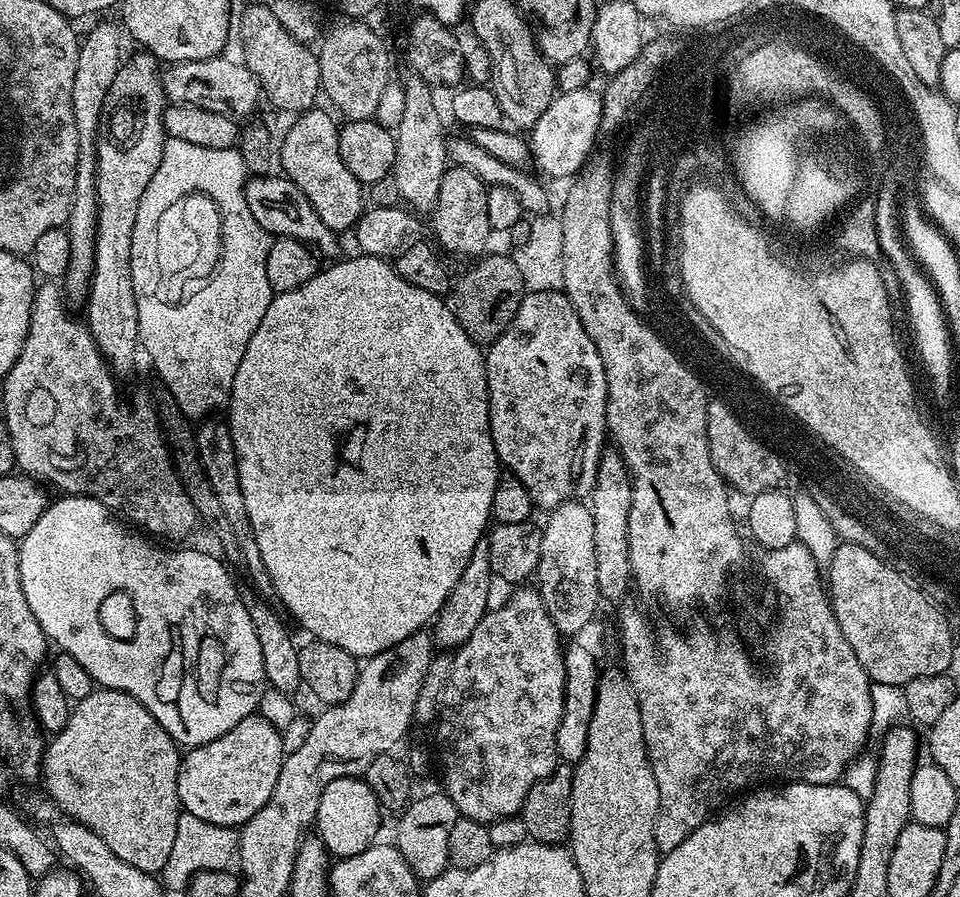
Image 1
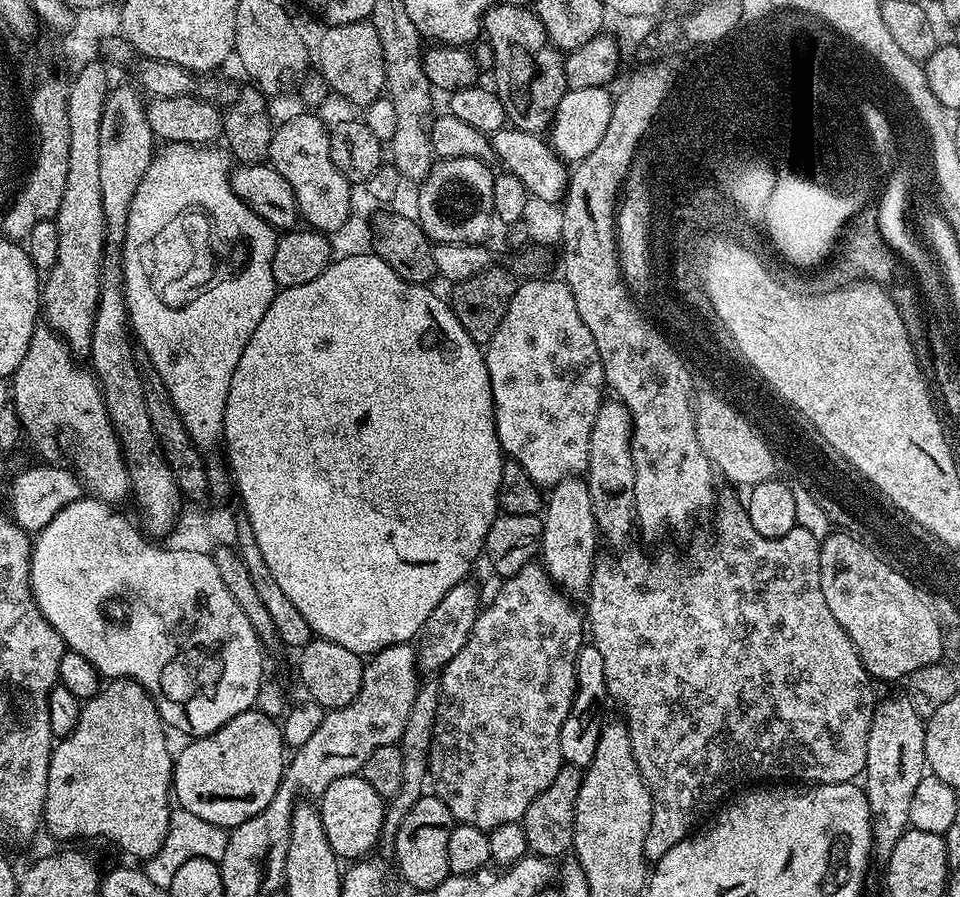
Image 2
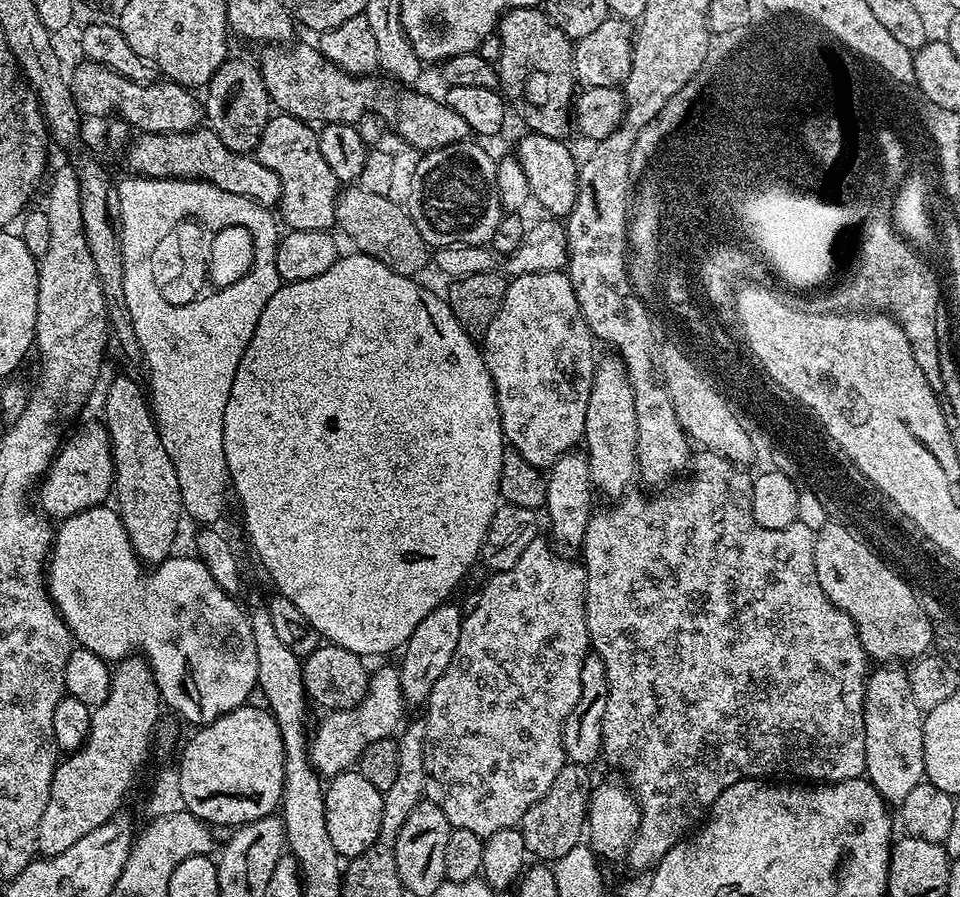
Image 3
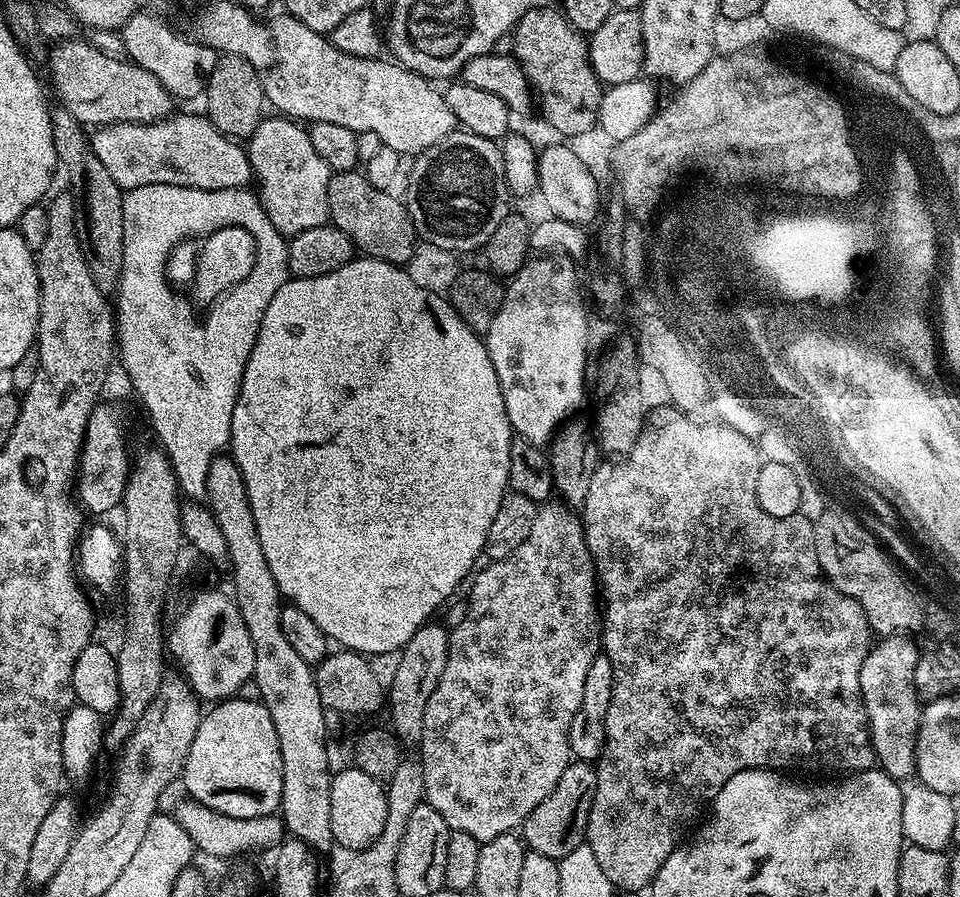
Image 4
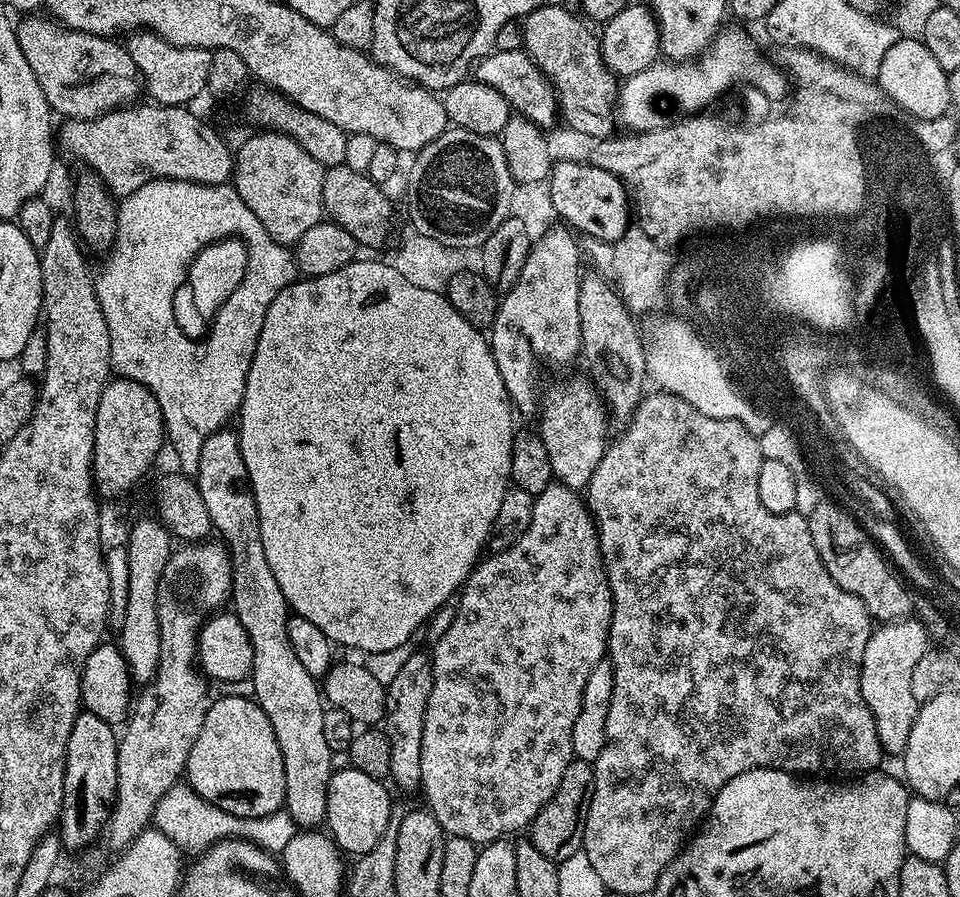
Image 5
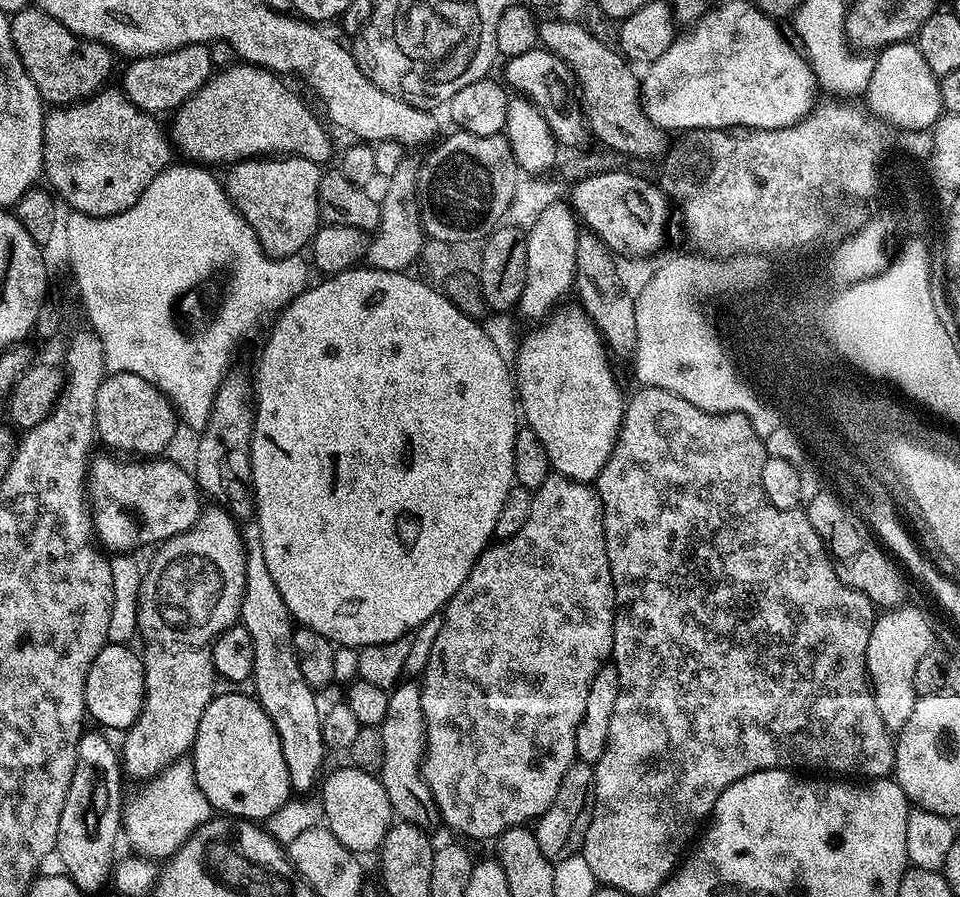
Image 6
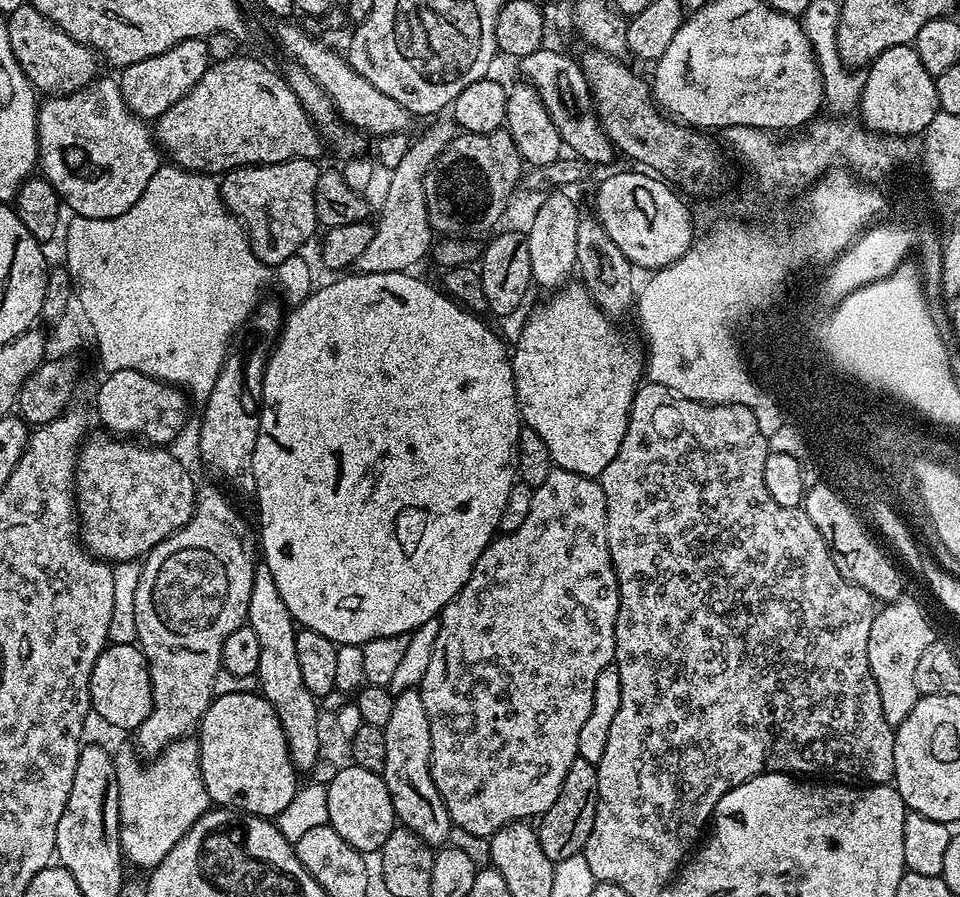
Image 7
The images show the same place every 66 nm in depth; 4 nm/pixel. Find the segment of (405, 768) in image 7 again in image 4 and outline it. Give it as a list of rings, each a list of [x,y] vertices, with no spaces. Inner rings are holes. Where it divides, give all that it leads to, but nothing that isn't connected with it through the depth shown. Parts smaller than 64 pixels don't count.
[[[436,623],[422,625],[414,634],[414,638],[404,644],[394,682],[386,689],[386,711],[392,715],[390,731],[404,746],[419,745],[422,722],[426,722],[426,702],[430,702],[430,694],[434,694],[438,678],[442,678],[442,670],[446,670],[449,629],[443,623]]]

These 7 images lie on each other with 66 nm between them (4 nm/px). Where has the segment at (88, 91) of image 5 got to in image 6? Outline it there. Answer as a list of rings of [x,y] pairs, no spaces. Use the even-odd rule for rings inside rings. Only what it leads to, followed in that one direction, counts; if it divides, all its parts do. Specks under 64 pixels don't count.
[[[27,6],[20,12],[11,13],[8,21],[10,26],[10,38],[14,42],[14,50],[34,86],[40,92],[40,99],[52,106],[67,106],[87,101],[89,97],[96,95],[105,87],[104,84],[112,76],[112,59],[114,53],[111,48],[101,44],[99,40],[86,40],[82,36],[75,36],[62,22],[50,18],[42,9],[35,6]]]

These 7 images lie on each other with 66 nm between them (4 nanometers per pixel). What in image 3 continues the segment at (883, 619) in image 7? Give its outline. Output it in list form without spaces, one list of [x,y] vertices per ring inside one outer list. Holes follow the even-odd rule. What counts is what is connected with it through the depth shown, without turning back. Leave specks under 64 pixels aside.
[[[876,666],[864,682],[864,725],[866,726],[866,778],[889,806],[898,806],[925,779],[925,713],[910,694],[907,671],[900,666]]]

